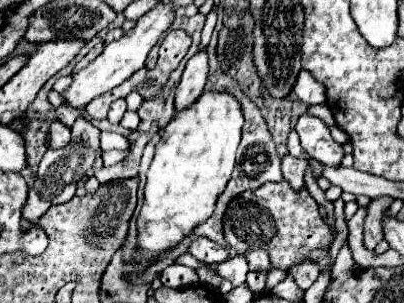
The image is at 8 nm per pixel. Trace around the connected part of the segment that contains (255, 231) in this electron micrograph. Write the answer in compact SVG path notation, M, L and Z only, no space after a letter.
M287 181L269 183L255 191L245 191L241 197L229 203L225 213L225 241L237 251L247 253L253 249L265 249L271 263L279 269L291 269L309 251L331 245L331 229L319 215L319 205L309 191L295 193Z

